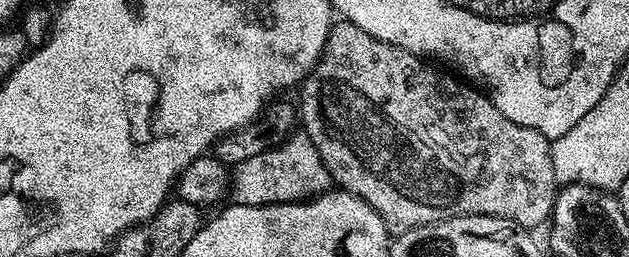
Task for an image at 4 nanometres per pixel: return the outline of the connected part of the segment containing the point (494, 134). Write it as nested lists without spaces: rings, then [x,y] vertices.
[[[341,18],[333,25],[329,38],[325,43],[325,51],[321,53],[313,71],[305,77],[300,85],[299,124],[304,135],[311,138],[315,150],[323,158],[329,171],[330,181],[340,191],[355,194],[360,200],[365,200],[383,218],[385,229],[394,237],[413,228],[422,228],[447,218],[456,216],[498,216],[513,220],[527,229],[536,229],[536,224],[544,225],[552,217],[553,202],[557,198],[559,185],[555,178],[555,166],[551,162],[552,143],[539,130],[531,130],[531,126],[519,126],[519,122],[511,122],[511,118],[499,114],[499,110],[490,101],[484,91],[478,90],[472,83],[462,82],[456,75],[434,66],[428,59],[419,57],[413,52],[403,50],[394,44],[383,42],[367,30],[359,30],[350,20]]]

